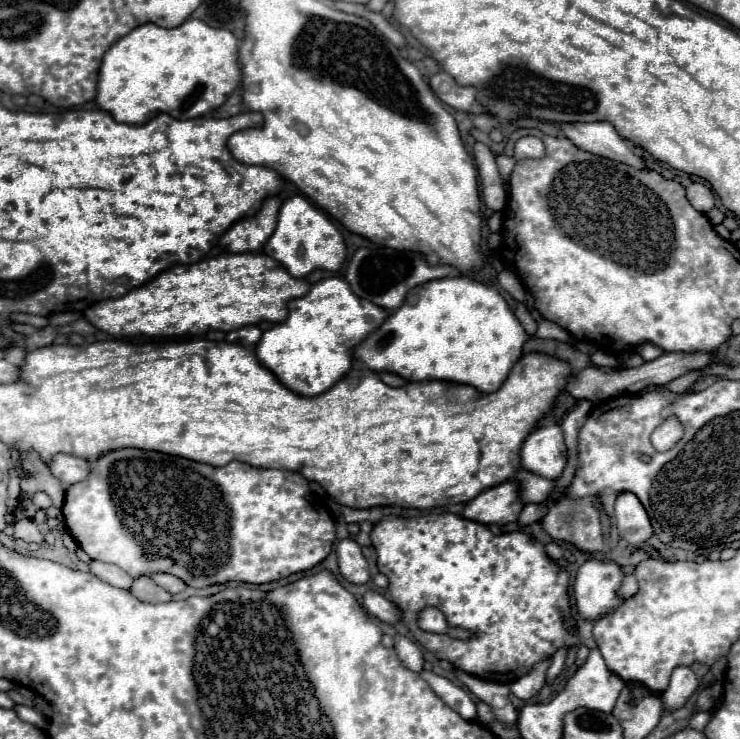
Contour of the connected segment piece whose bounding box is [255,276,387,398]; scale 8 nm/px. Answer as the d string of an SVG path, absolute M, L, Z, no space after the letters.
M339 276L319 280L305 296L291 300L287 308L289 316L263 332L255 344L255 356L285 388L307 398L319 396L347 374L353 362L353 346L379 328L387 316L383 308L355 296Z

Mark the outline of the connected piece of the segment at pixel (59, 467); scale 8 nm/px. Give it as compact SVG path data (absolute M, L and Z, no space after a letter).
M57 454L53 458L53 462L49 464L49 470L55 478L59 478L65 486L77 484L87 480L87 476L91 474L89 470L89 462L77 456L67 456L67 454Z

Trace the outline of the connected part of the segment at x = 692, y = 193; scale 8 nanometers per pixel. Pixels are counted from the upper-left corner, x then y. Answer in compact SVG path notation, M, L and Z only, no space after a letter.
M693 182L689 188L687 188L687 200L691 202L691 206L699 212L709 212L713 206L715 206L715 198L713 198L713 192L701 184L701 182Z

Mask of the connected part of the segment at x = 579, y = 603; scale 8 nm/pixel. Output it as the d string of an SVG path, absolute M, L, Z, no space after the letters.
M587 560L577 570L575 578L575 606L583 620L597 620L607 612L613 612L623 600L617 596L617 588L623 580L623 572L613 562Z

